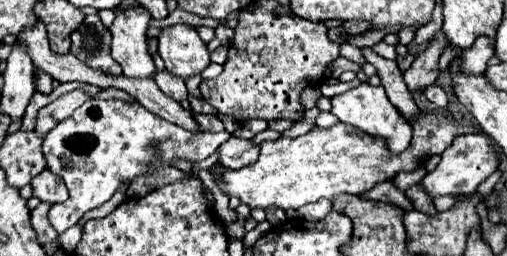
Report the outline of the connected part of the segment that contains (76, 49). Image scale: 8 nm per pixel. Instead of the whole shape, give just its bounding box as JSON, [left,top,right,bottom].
[70,16,120,76]

